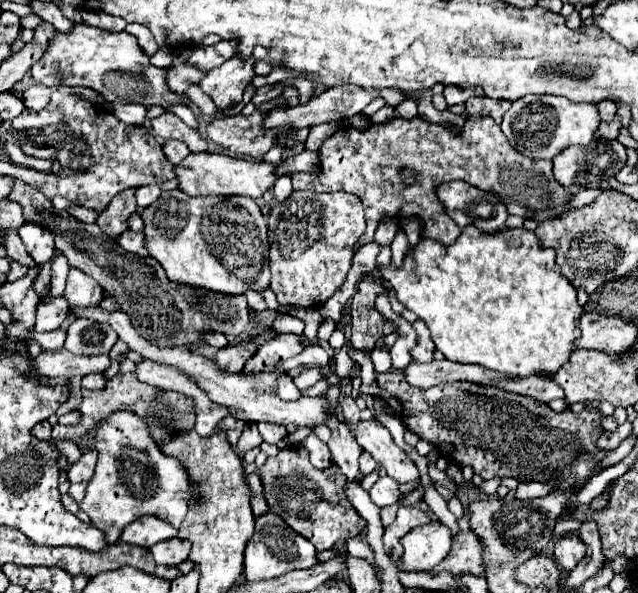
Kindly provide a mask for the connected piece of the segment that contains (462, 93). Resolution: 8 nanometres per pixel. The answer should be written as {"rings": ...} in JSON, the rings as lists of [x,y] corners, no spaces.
{"rings":[[[445,86],[443,96],[445,96],[447,106],[465,104],[471,96],[475,96],[475,90],[473,88],[459,88],[459,86]]]}

